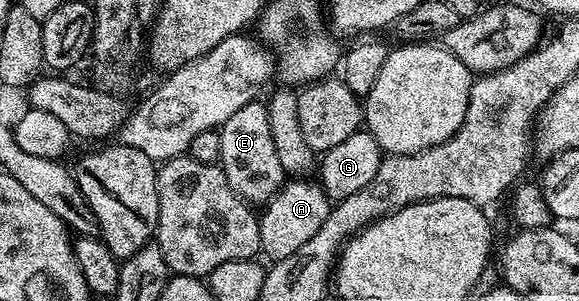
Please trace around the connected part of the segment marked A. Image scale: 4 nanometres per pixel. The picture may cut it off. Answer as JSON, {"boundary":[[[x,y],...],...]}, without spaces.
{"boundary":[[[295,177],[284,182],[279,192],[262,208],[258,216],[259,221],[259,246],[262,254],[268,255],[268,260],[274,261],[281,257],[290,257],[325,225],[325,217],[329,217],[333,206],[332,200],[327,198],[322,186],[318,182],[312,183],[303,177]]]}

